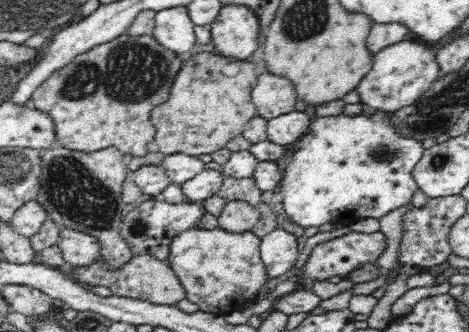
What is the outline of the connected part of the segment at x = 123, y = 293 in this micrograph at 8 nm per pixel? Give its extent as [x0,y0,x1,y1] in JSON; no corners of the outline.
[70,254,185,305]

